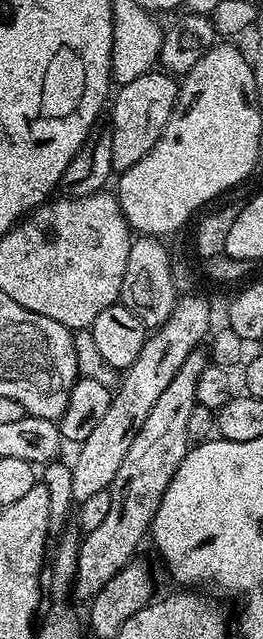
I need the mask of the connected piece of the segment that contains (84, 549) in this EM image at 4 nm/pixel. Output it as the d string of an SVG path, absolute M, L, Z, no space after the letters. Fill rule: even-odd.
M198 347L183 359L183 367L175 371L175 379L159 395L155 407L147 415L139 435L131 442L127 456L123 459L123 467L115 475L109 486L111 507L102 525L95 531L84 534L79 541L77 570L73 580L72 596L91 599L123 571L123 567L134 560L141 540L150 536L155 519L155 511L159 511L159 503L175 475L179 471L179 463L189 454L191 442L187 435L187 422L191 411L197 405L197 384L203 371L210 365L210 356L204 348Z

